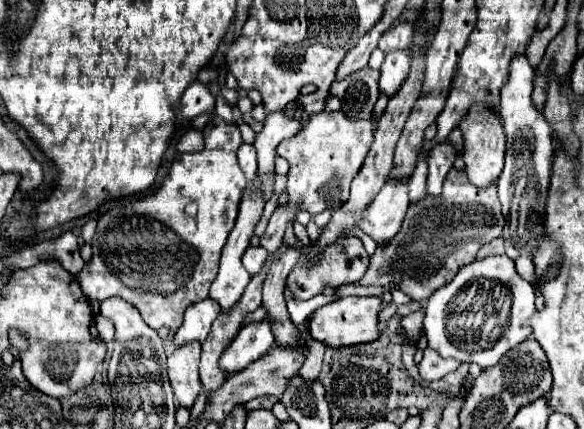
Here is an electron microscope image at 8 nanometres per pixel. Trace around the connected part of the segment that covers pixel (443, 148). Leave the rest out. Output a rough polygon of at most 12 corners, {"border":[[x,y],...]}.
{"border":[[444,140],[428,152],[428,192],[438,196],[456,160]]}

